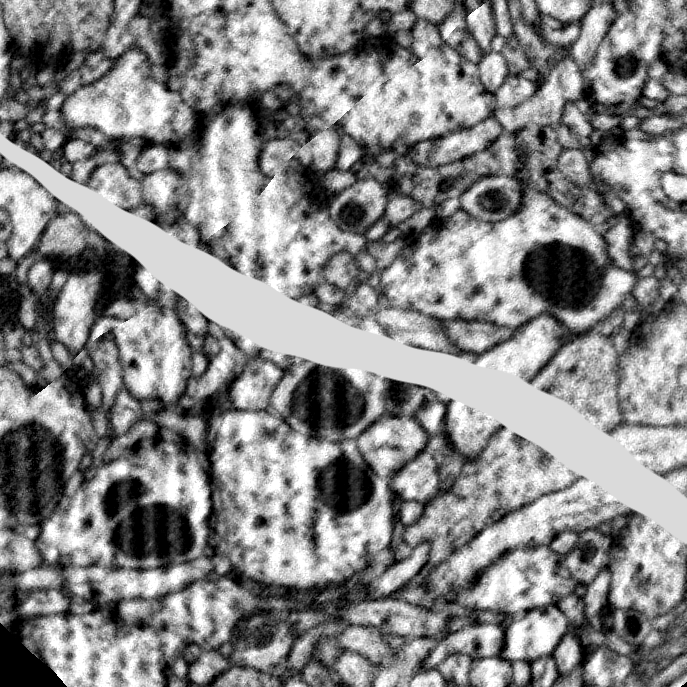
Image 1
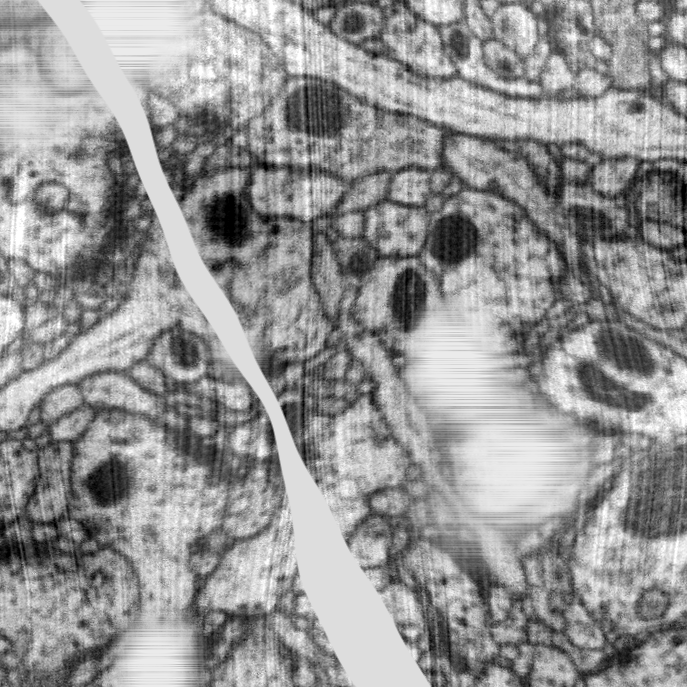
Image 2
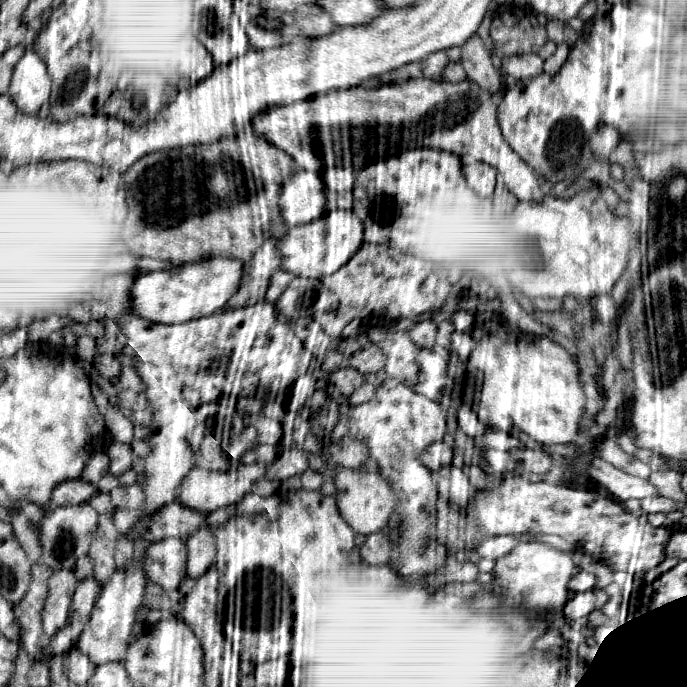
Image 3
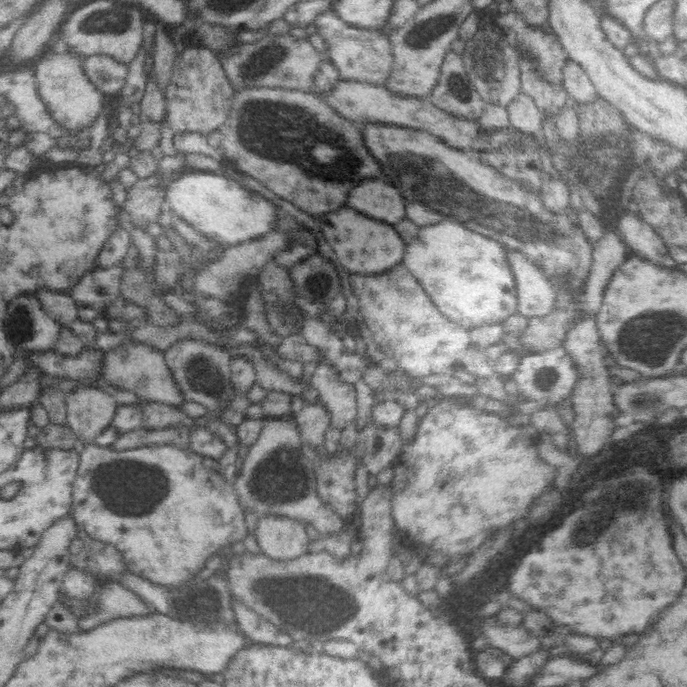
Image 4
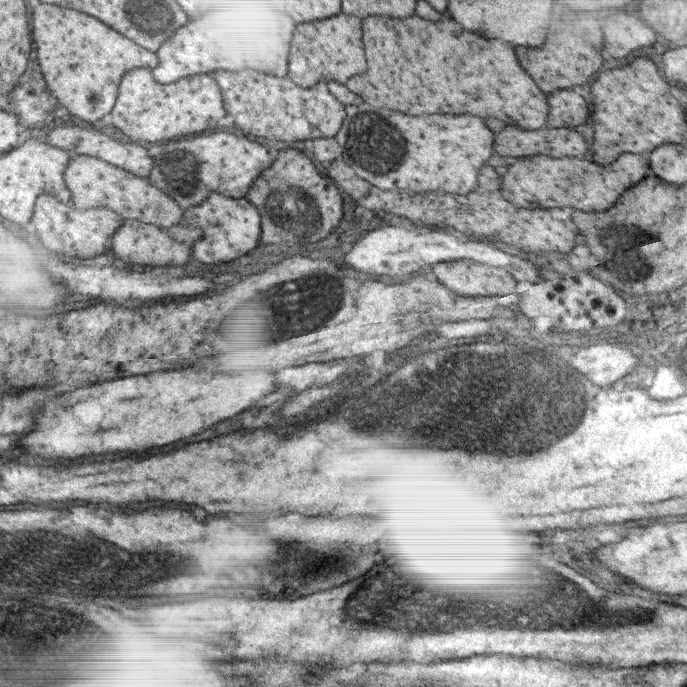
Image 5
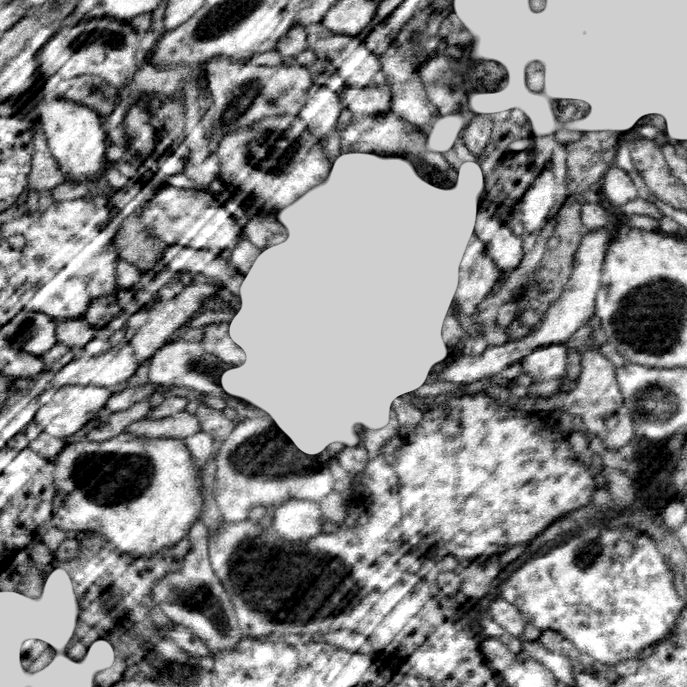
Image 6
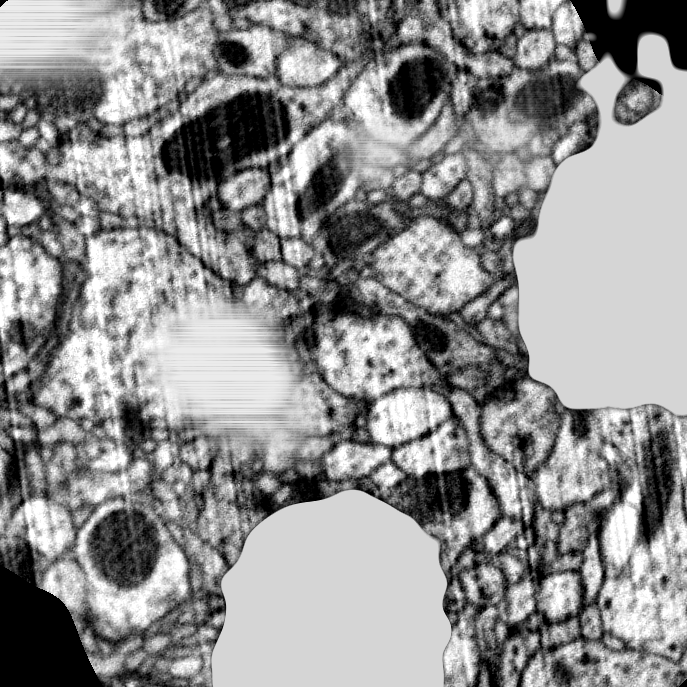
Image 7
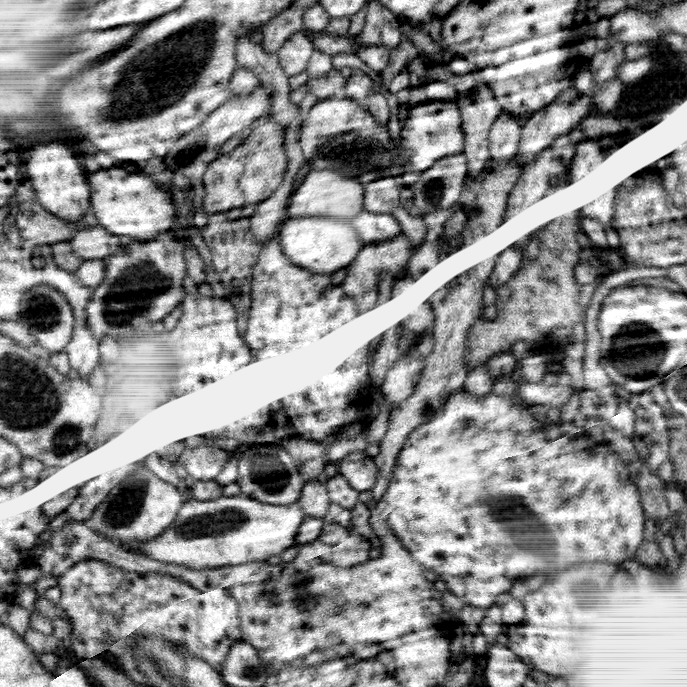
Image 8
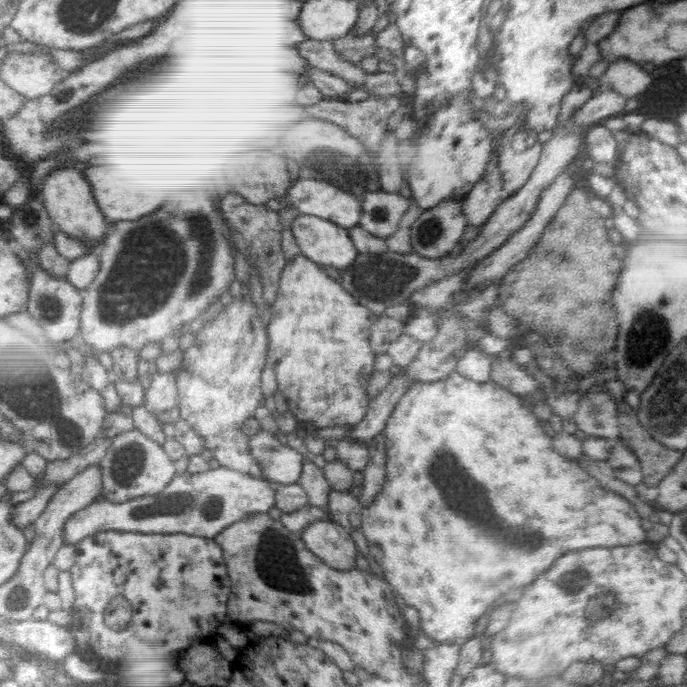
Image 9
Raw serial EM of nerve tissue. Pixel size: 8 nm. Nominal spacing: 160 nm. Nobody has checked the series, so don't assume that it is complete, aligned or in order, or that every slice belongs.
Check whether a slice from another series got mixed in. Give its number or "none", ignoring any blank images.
5

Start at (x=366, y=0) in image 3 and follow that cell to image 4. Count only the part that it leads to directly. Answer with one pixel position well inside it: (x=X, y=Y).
(x=524, y=116)

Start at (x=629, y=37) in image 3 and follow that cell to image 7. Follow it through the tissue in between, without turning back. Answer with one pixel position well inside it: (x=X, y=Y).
(x=135, y=573)

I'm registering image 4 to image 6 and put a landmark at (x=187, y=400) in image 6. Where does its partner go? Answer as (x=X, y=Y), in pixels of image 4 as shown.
(x=195, y=425)

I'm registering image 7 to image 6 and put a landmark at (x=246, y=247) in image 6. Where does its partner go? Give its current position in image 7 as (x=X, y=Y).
(x=483, y=351)

